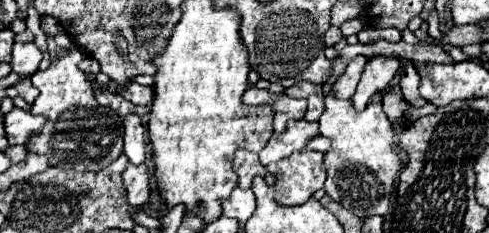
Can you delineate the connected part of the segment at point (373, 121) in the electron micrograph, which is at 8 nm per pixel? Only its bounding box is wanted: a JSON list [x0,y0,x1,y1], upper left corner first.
[319,91,403,217]

